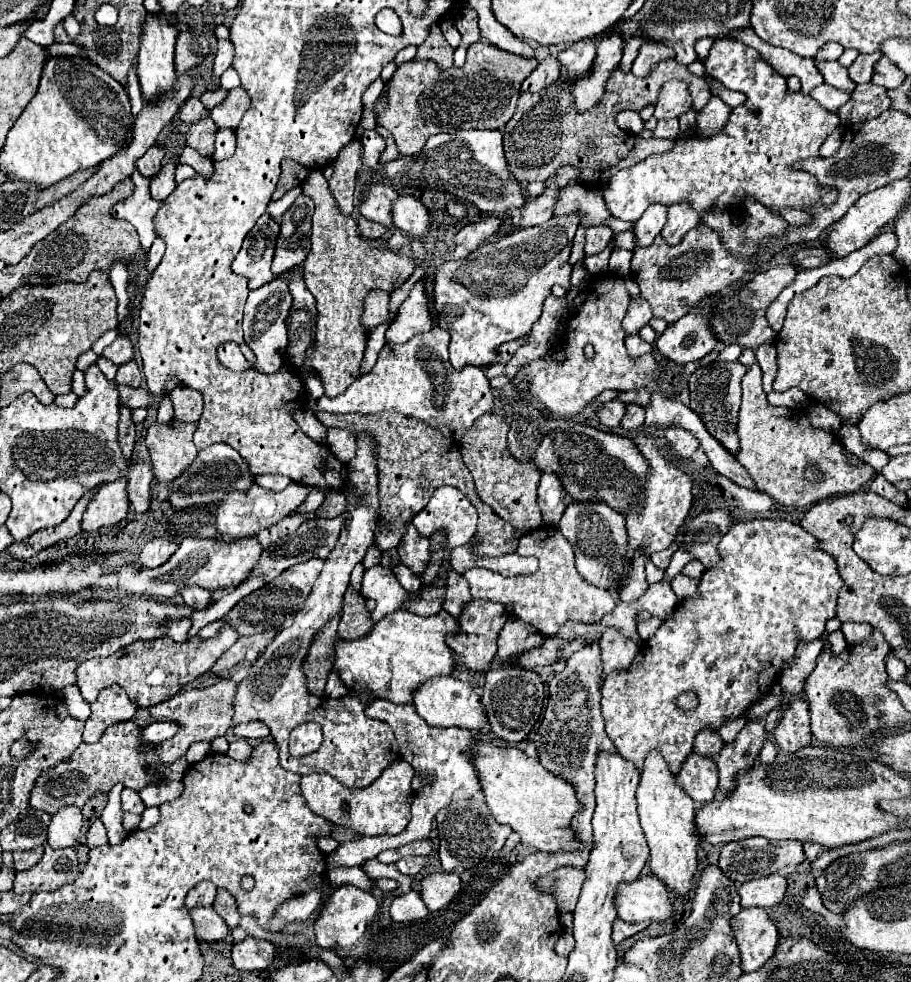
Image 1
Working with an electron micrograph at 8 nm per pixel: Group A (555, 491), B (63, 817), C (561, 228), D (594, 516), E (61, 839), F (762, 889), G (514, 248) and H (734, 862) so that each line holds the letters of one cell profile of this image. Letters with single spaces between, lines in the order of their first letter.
A
B E
C G
D
F
H

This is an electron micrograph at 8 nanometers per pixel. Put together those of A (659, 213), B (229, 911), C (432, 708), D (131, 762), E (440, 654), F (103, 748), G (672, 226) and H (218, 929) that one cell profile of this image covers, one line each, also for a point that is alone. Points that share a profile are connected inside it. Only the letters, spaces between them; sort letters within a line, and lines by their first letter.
A
B
C
D F
E
G
H

